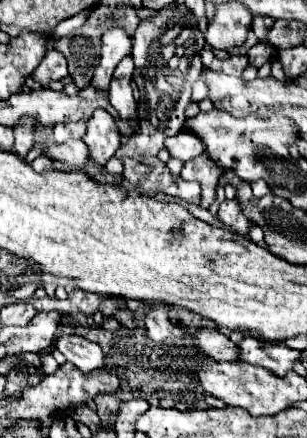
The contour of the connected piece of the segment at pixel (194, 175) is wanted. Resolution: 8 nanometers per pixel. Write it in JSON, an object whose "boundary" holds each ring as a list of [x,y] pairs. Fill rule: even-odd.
{"boundary":[[[202,153],[200,157],[186,161],[180,175],[186,181],[198,181],[202,185],[202,205],[200,207],[208,209],[214,203],[214,187],[218,185],[222,169],[206,153]]]}

